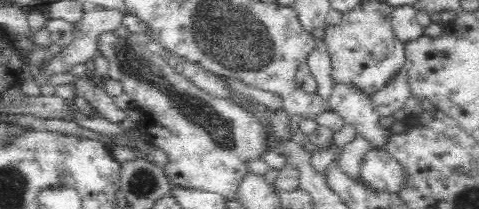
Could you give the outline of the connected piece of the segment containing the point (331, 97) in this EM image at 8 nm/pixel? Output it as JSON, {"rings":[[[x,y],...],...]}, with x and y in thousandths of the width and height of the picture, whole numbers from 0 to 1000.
{"rings":[[[695,407],[681,474],[685,522],[741,617],[777,713],[802,713],[816,665],[814,617],[793,598],[793,555],[770,464],[727,407]]]}

